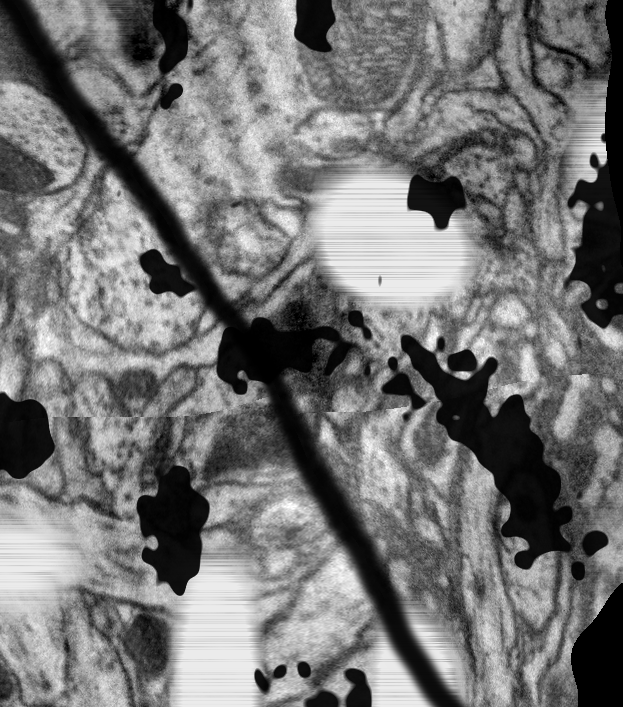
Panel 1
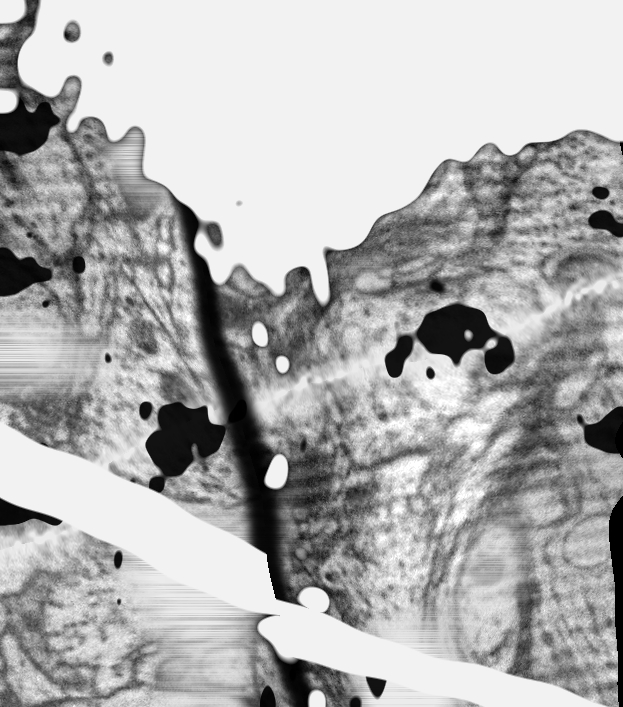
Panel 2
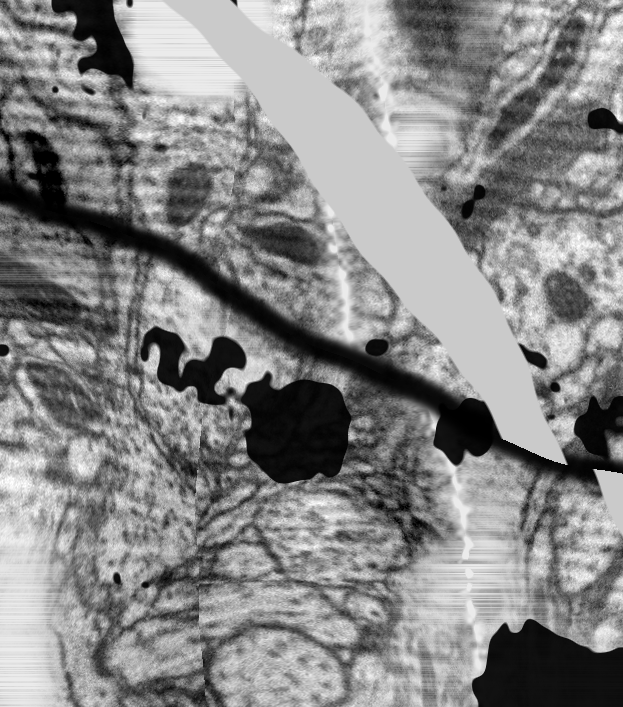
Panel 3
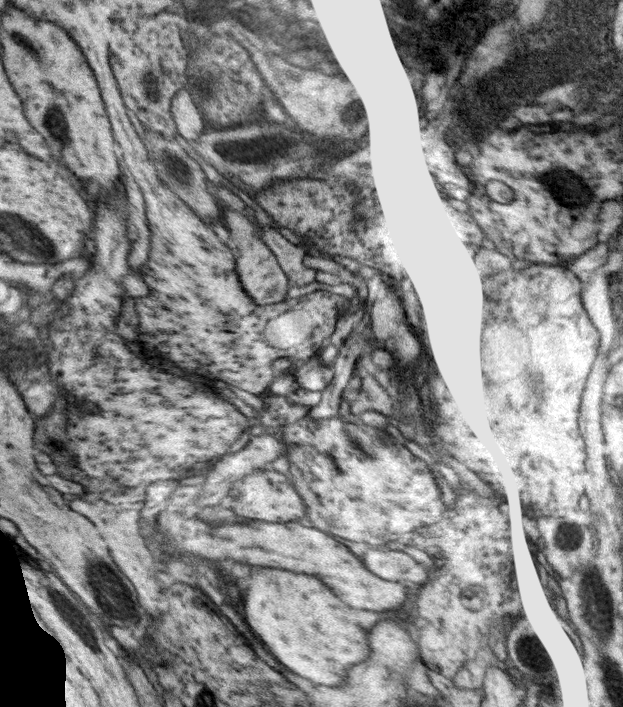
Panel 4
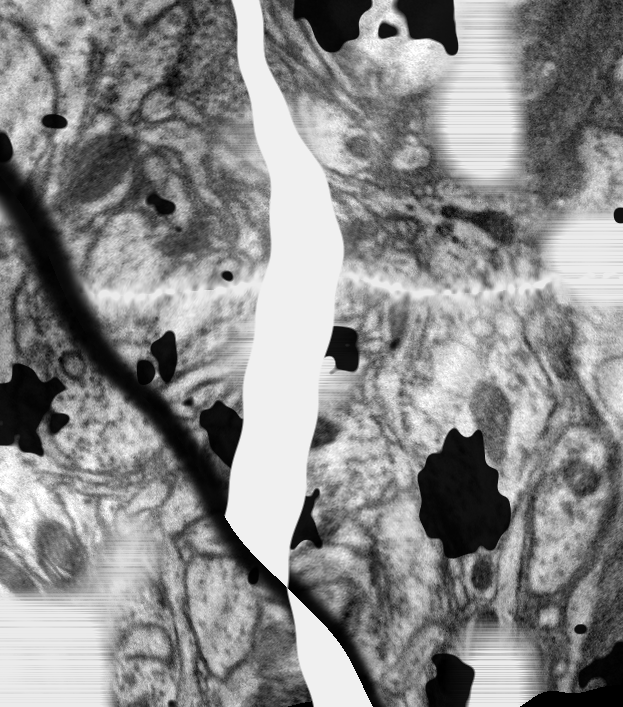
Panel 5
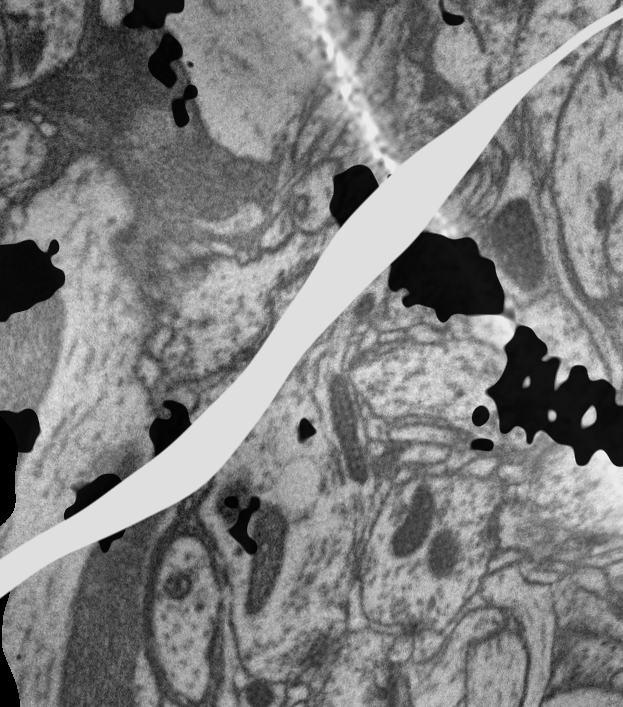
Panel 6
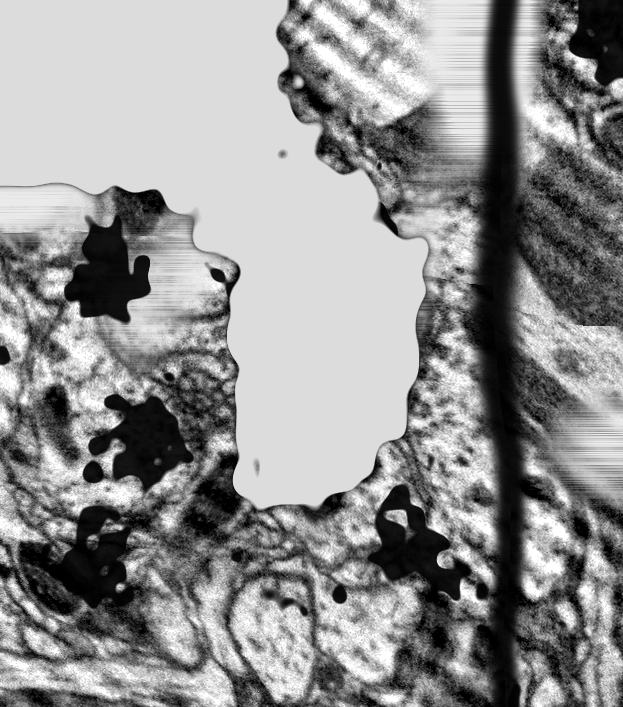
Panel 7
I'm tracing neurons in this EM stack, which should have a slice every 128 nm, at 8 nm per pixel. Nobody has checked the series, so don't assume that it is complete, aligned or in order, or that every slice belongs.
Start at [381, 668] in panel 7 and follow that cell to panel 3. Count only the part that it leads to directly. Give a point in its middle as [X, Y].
[151, 652]

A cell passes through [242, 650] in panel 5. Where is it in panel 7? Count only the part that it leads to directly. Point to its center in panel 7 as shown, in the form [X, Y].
[273, 623]

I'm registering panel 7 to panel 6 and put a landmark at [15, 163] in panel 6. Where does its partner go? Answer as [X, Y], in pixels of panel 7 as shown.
[582, 75]

